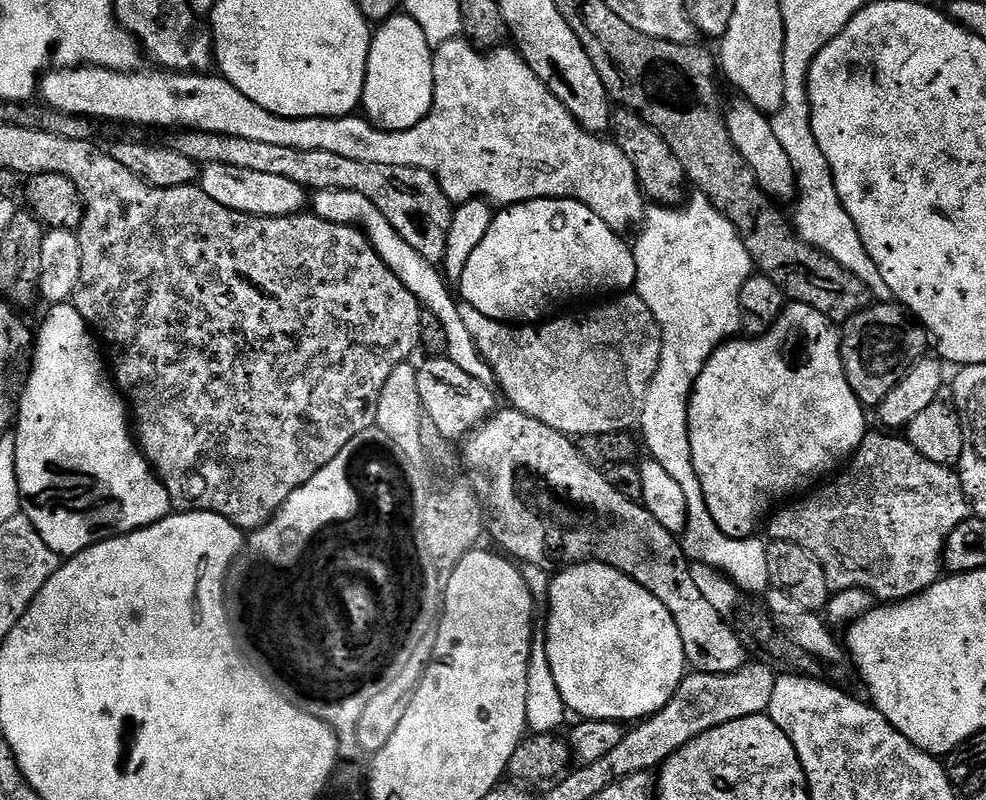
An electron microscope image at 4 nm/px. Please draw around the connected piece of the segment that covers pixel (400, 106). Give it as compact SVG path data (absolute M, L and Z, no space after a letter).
M393 14L375 29L368 55L368 73L364 79L362 112L376 128L386 132L408 131L426 118L435 92L433 51L426 42L426 34L422 34L422 26L406 14Z

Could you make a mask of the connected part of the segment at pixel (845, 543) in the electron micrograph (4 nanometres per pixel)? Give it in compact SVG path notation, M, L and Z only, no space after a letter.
M880 432L874 433L873 436L872 433L865 435L864 441L856 449L847 467L835 478L832 478L837 478L837 480L832 480L829 484L824 485L821 483L819 487L809 491L803 498L793 499L791 502L785 503L779 510L773 511L767 521L767 524L769 523L767 539L769 541L781 540L782 542L797 543L803 550L808 551L821 564L822 570L825 571L826 582L833 593L850 590L851 588L865 588L877 601L895 602L897 600L908 600L912 596L918 595L919 592L924 592L930 586L934 586L937 580L941 579L942 569L944 568L944 547L952 531L963 520L969 519L970 505L959 475L949 465L930 462L930 458L918 454L918 450L914 450L914 446L908 443L907 439L900 437L899 440L896 437L899 435Z

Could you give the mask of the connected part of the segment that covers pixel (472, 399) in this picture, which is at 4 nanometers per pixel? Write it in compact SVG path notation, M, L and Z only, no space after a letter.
M428 358L425 361L424 365L420 364L416 369L418 386L421 390L440 388L432 397L427 397L427 415L435 420L438 429L447 440L463 441L469 432L475 432L493 412L497 411L497 393L489 385L478 382L478 378L470 378L470 374L466 374L466 370L454 366L452 360Z

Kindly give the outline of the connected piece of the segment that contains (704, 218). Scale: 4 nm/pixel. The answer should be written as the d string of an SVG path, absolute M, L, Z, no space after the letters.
M699 194L689 195L686 202L679 206L649 207L645 211L639 232L640 237L637 238L636 244L634 240L636 253L634 292L642 298L642 302L646 302L646 306L650 306L660 327L660 333L664 335L664 341L660 365L650 382L650 390L646 394L646 406L640 415L638 428L639 431L644 431L642 444L643 447L644 444L648 447L648 452L652 455L649 457L658 466L662 466L662 470L666 470L666 474L670 474L670 478L674 478L674 482L682 486L682 494L686 494L688 521L682 533L682 543L684 555L689 561L695 562L692 564L694 586L702 590L706 602L710 602L714 610L718 610L721 616L728 618L740 604L740 592L720 572L725 572L742 591L749 592L752 596L758 595L759 592L759 596L767 593L771 585L769 563L766 562L768 544L763 539L760 541L760 538L746 540L730 538L722 534L722 530L718 530L718 522L710 518L710 510L706 506L706 498L702 494L698 474L694 474L694 462L690 454L688 399L692 397L692 387L698 374L704 369L714 350L725 340L735 337L741 327L740 291L749 276L753 275L754 265L742 242L739 230L706 197Z

